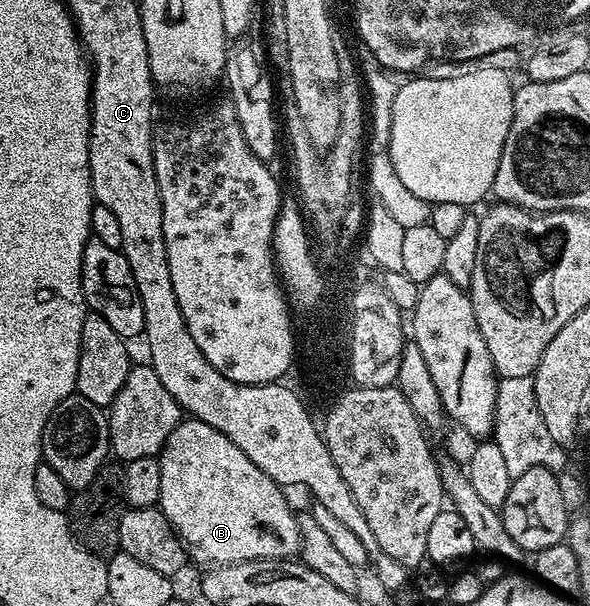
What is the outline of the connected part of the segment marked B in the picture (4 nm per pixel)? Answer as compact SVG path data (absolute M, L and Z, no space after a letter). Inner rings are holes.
M184 419L175 427L172 435L168 435L158 462L160 463L160 499L157 508L162 510L168 523L172 523L172 527L182 539L182 544L186 546L189 556L193 560L195 557L202 567L235 565L240 561L280 561L293 558L301 550L302 536L298 530L298 517L290 510L290 505L286 502L285 495L282 494L285 493L283 486L268 479L268 475L264 475L264 471L260 471L260 467L256 467L256 463L252 463L252 459L248 459L248 455L244 455L244 451L240 451L240 447L236 447L236 443L232 443L232 439L228 439L223 433L216 431L216 427L208 427L208 423L203 421Z

